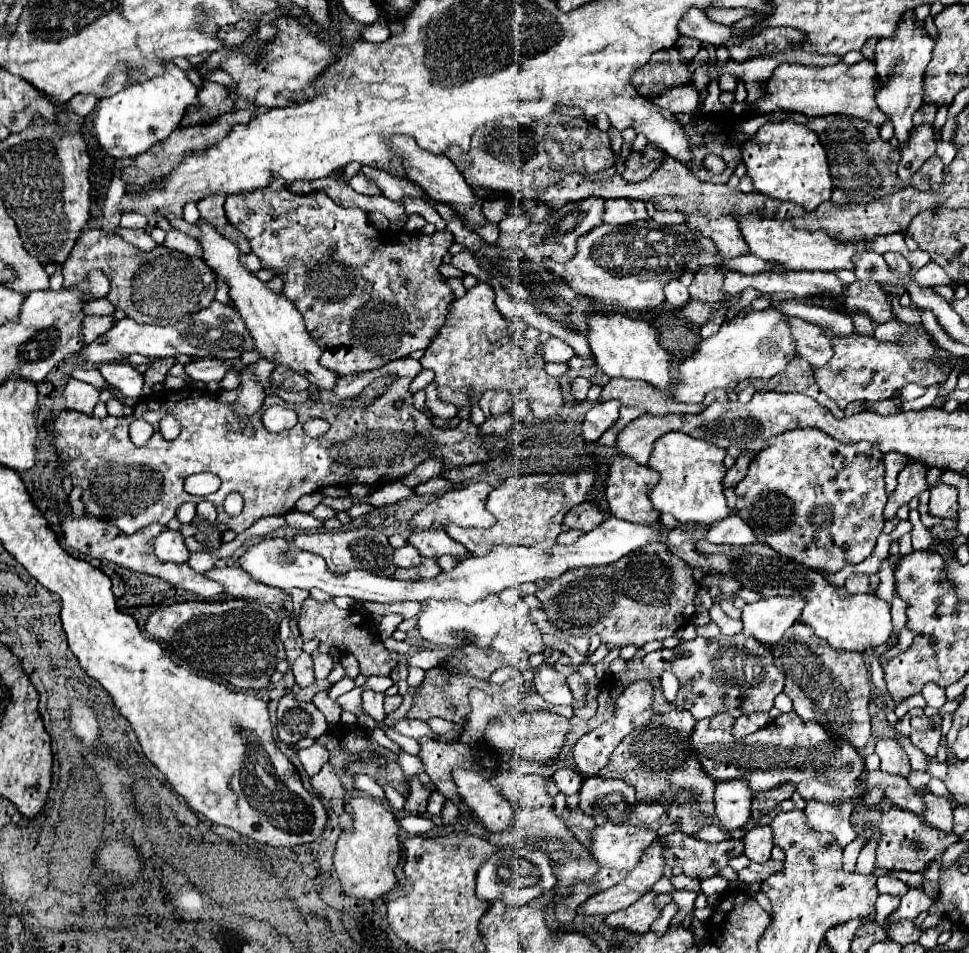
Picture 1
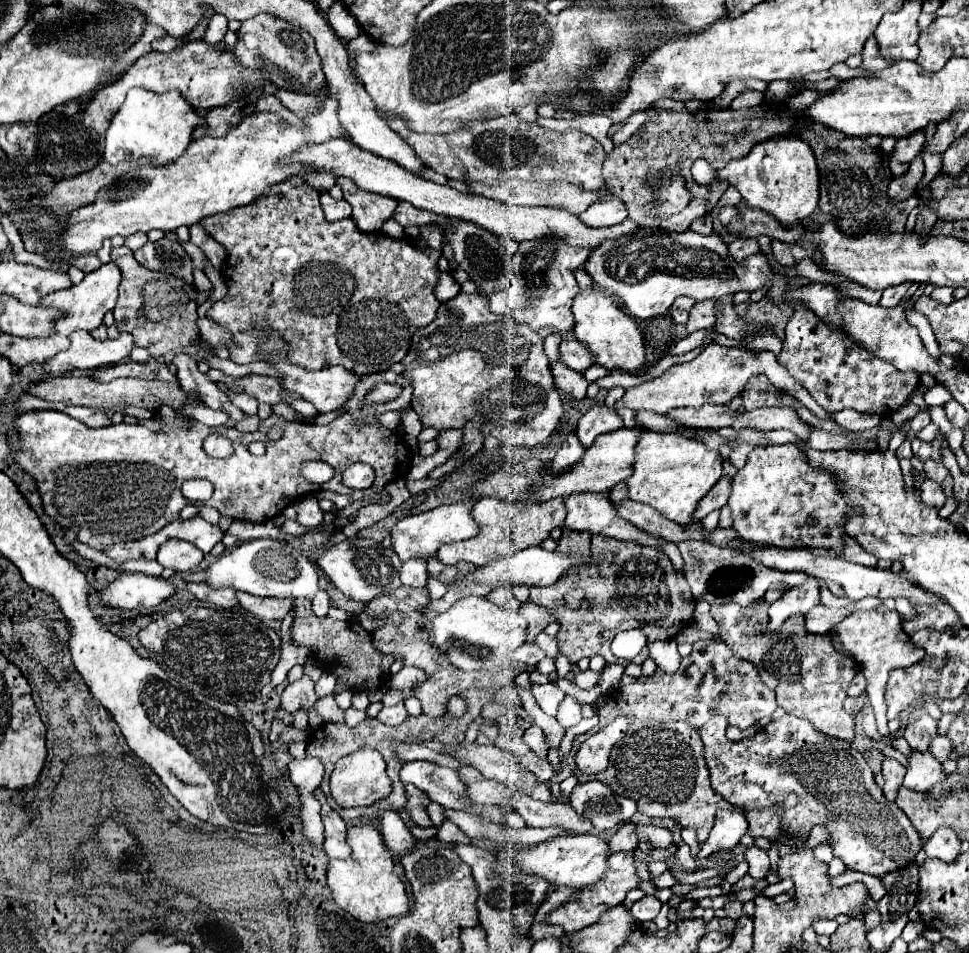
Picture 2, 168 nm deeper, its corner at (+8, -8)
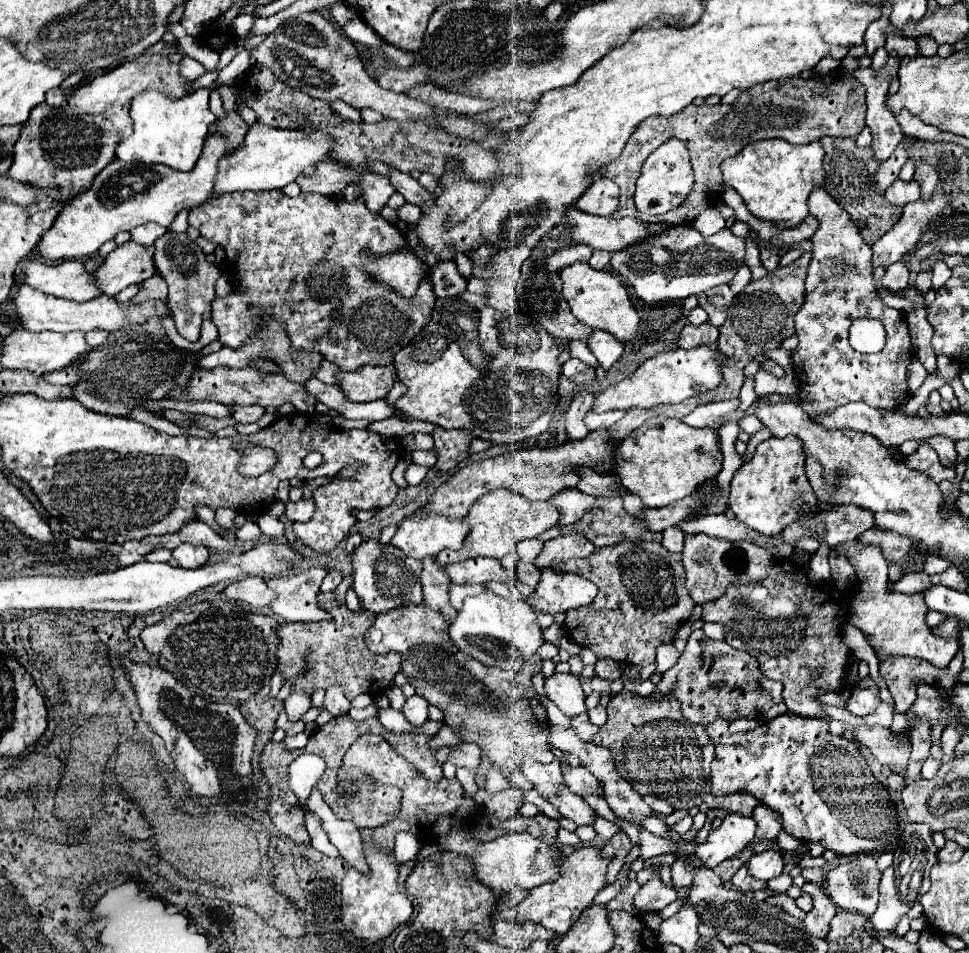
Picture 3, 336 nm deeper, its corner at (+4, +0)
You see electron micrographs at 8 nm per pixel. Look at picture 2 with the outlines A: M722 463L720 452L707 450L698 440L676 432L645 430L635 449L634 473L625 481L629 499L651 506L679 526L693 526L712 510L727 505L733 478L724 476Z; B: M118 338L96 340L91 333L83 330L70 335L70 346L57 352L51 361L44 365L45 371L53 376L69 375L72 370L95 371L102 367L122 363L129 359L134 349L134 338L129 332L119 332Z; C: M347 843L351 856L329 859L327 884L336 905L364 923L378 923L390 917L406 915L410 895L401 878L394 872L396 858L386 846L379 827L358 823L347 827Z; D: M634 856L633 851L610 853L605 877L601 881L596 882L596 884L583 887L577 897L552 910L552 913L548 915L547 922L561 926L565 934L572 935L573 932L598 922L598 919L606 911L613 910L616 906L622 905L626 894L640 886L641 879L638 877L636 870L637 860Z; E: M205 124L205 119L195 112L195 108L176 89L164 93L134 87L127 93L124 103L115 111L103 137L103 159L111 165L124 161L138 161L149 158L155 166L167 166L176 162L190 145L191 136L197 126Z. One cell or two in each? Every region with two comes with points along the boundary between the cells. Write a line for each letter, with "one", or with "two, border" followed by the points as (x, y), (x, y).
A: two, border (723, 475), (697, 504), (696, 510), (693, 513), (695, 520)
B: one
C: one
D: one
E: one

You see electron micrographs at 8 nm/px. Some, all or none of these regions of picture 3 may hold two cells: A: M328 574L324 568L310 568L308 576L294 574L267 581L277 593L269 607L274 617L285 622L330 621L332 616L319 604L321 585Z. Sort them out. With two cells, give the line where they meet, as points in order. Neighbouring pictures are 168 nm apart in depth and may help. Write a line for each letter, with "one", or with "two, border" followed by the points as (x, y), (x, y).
A: one

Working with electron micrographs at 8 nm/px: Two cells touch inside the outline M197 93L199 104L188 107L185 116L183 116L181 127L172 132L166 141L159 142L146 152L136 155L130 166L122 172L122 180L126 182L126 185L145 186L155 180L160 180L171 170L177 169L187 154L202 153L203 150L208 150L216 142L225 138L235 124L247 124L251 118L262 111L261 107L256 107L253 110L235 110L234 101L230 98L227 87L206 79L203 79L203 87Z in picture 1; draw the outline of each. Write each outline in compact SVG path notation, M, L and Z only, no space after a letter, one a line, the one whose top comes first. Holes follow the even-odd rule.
M203 79L203 87L197 93L199 104L188 107L181 128L209 124L221 114L235 112L234 101L226 86Z
M256 107L253 110L235 110L235 112L221 114L221 116L209 122L209 124L189 126L186 128L179 127L179 129L170 134L166 141L159 142L159 144L151 146L146 152L136 155L130 166L122 172L122 180L126 182L126 185L139 184L139 186L149 185L149 183L155 180L160 180L162 176L165 176L171 170L177 169L177 166L181 165L183 158L185 158L187 154L202 153L203 150L208 150L210 147L214 146L216 142L225 138L235 124L247 124L251 118L257 116L261 111L261 107Z

